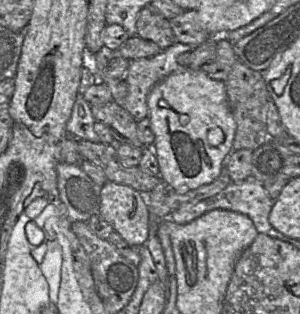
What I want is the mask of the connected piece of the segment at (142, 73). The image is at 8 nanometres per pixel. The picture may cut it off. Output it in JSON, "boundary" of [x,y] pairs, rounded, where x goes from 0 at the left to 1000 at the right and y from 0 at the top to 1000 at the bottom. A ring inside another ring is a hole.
{"boundary":[[[583,134],[523,175],[437,191],[417,245],[427,293],[407,318],[407,341],[460,389],[497,373],[490,309],[500,287],[560,239],[627,217],[597,207],[590,185],[647,153],[653,150]]]}

